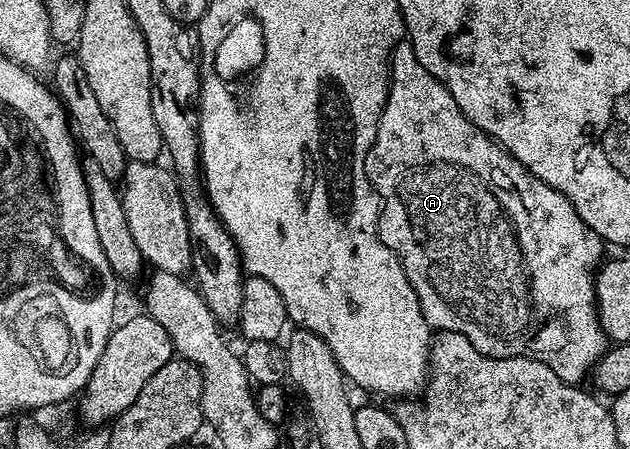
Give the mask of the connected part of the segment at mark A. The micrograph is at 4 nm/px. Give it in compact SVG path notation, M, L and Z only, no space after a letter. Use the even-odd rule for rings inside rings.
M404 39L396 45L389 62L389 84L387 86L387 102L381 111L381 123L377 131L377 139L373 147L369 147L369 155L365 159L365 171L371 185L378 193L381 202L379 210L379 240L385 243L394 253L399 255L401 267L405 267L405 275L413 287L419 300L421 311L425 315L432 330L444 333L460 333L481 351L481 355L490 357L531 357L535 361L545 363L561 379L570 385L579 385L588 380L599 358L609 348L609 338L599 322L599 309L595 306L595 274L604 260L605 242L590 229L577 215L573 203L561 195L553 187L549 187L537 175L527 170L519 160L508 153L499 142L494 141L484 129L477 127L457 107L457 99L449 95L449 91L417 59L410 40Z

